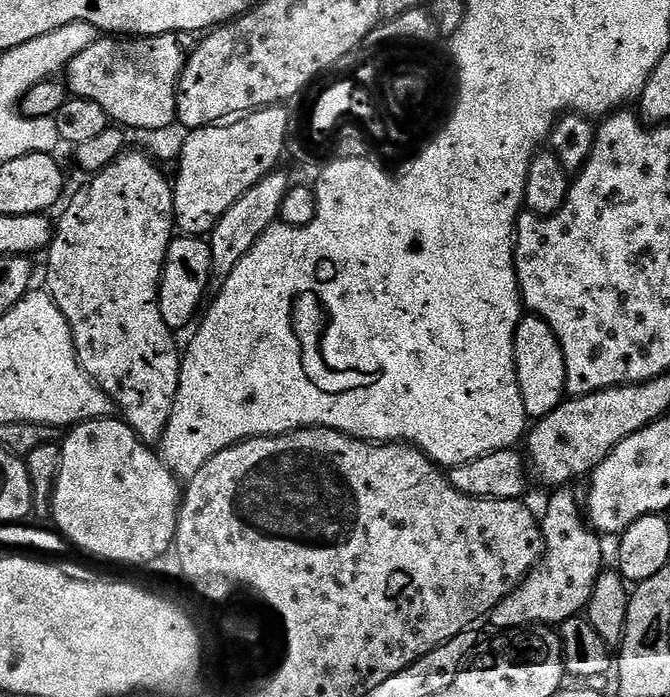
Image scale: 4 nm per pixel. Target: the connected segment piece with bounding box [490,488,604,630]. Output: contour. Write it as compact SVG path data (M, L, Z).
M560 488L548 502L541 517L544 553L528 577L509 596L502 598L490 614L490 620L500 630L515 630L529 626L559 626L572 616L581 615L591 600L595 583L604 570L603 541L587 524L581 507L570 492Z

